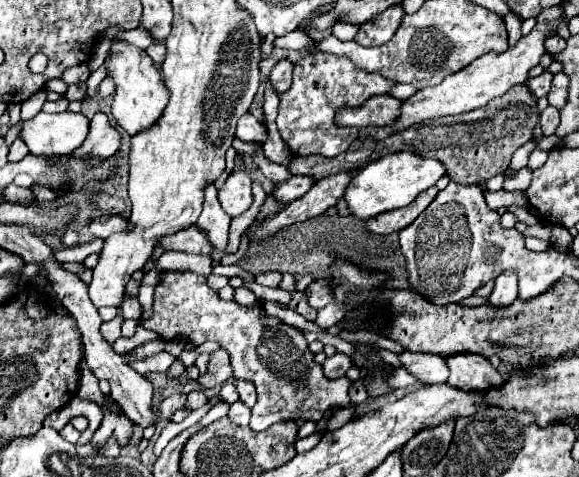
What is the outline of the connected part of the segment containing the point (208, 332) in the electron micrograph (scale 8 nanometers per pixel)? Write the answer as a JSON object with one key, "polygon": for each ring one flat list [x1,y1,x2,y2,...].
{"polygon":[[163,272,161,282,155,286,153,314,147,320,139,316,137,324,157,332,163,340,175,340,179,334,187,336,197,346,207,340,219,342,231,356,233,376,237,380,247,380,257,388,259,400,253,406,249,420,249,428,255,432,289,418,317,422,335,404,351,408,349,388,353,382,347,378,327,380,321,364,313,362,313,354,299,328,263,316,261,304,241,306,233,300,223,302,217,292,207,286,207,276,193,272]]}

